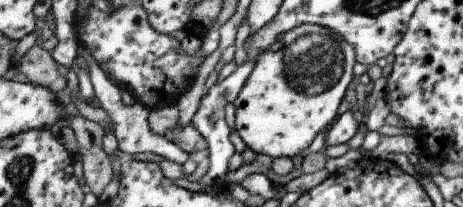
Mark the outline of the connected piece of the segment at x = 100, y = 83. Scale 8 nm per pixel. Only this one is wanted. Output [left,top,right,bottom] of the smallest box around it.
[88,60,195,163]

